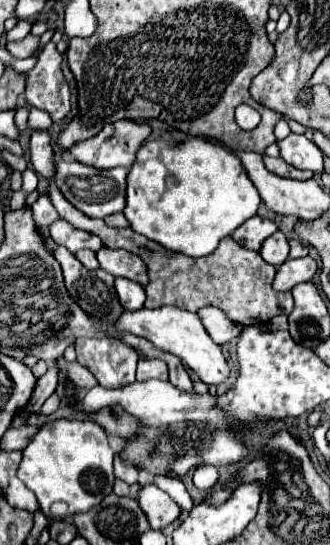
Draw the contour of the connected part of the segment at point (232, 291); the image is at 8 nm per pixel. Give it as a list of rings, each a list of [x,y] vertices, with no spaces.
[[[34,131],[30,139],[30,163],[38,175],[44,175],[50,179],[50,201],[56,207],[58,215],[68,221],[70,225],[84,229],[88,233],[94,233],[102,239],[102,243],[110,249],[126,249],[130,253],[136,253],[148,267],[148,285],[146,289],[146,303],[148,309],[158,309],[164,305],[174,305],[188,311],[198,311],[206,305],[220,307],[232,321],[248,327],[248,325],[264,325],[276,315],[290,315],[294,301],[292,293],[280,293],[272,289],[272,279],[276,273],[276,267],[270,263],[264,263],[258,251],[244,249],[234,243],[232,237],[222,239],[218,249],[200,259],[186,257],[182,253],[166,251],[162,245],[134,233],[130,227],[126,229],[112,229],[102,219],[90,219],[84,213],[80,213],[76,207],[72,207],[56,189],[54,185],[54,161],[52,161],[52,141],[46,131]]]

